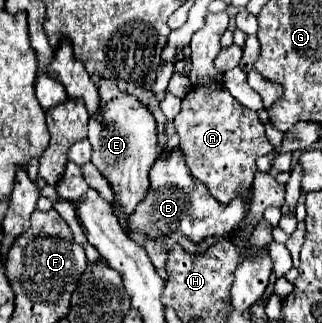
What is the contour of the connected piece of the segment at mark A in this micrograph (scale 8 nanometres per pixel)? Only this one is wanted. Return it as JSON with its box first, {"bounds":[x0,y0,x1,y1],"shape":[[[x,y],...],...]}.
{"bounds":[174,84,274,204],"shape":[[[216,84],[216,88],[192,88],[182,100],[182,110],[174,118],[174,124],[192,176],[206,184],[210,194],[224,204],[252,186],[256,158],[274,148],[266,140],[258,114],[236,102],[222,84]]]}

